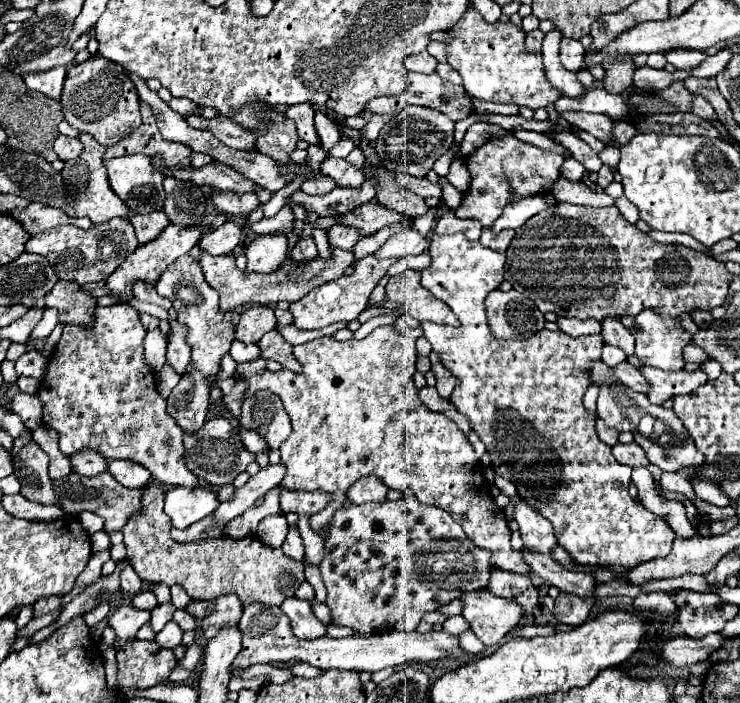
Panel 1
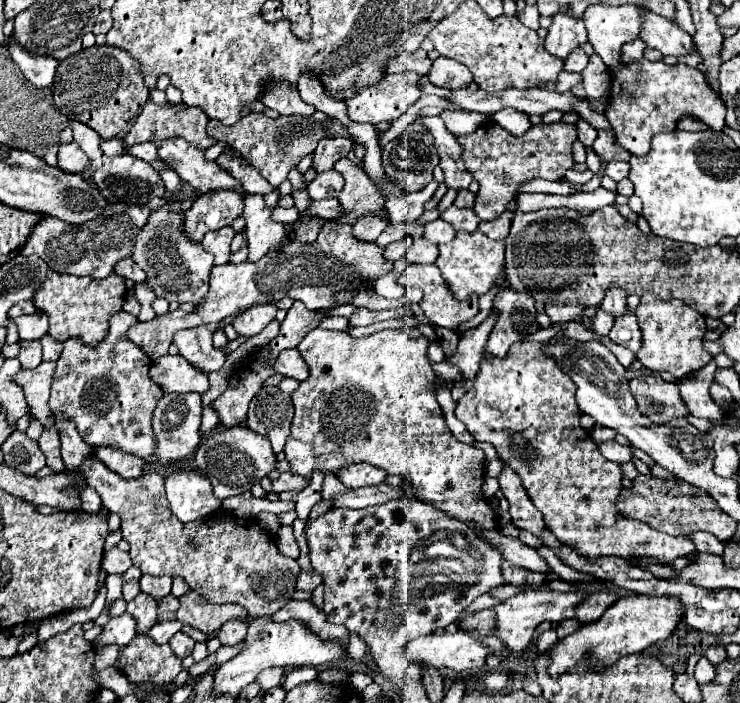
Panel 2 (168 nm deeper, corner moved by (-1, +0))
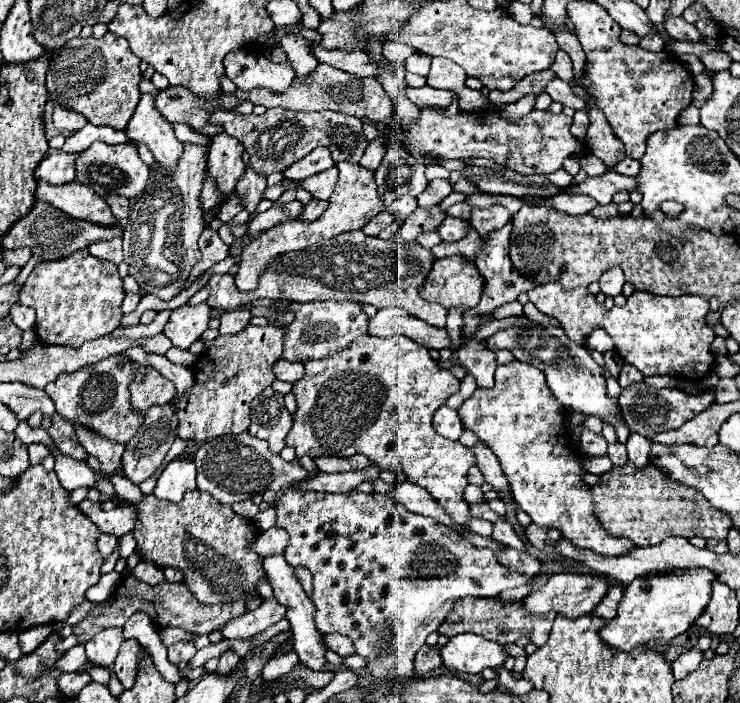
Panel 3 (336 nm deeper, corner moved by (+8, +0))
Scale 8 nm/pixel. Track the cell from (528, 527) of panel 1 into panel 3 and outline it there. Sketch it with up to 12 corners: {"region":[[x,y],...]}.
{"region":[[479,440],[473,446],[477,466],[493,490],[511,498],[497,456]]}

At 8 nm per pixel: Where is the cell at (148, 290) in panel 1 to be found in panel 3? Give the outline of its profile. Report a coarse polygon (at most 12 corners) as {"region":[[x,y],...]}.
{"region":[[123,238],[99,240],[89,246],[95,258],[119,264]]}

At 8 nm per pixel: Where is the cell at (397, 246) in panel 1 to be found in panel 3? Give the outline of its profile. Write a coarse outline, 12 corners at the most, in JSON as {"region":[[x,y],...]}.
{"region":[[447,216],[439,236],[445,242],[467,236],[469,220]]}

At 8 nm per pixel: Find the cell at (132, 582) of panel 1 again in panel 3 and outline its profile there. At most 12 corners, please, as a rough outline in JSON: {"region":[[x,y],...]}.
{"region":[[99,532],[97,546],[103,558],[109,558],[117,538],[109,532]]}

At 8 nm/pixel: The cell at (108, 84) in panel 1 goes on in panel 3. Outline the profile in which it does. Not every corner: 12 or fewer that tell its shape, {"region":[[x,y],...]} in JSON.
{"region":[[75,38],[47,88],[93,126],[123,130],[139,102],[127,40]]}

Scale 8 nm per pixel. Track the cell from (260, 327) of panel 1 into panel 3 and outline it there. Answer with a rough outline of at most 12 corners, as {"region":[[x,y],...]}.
{"region":[[247,308],[223,312],[219,332],[237,334],[249,324]]}

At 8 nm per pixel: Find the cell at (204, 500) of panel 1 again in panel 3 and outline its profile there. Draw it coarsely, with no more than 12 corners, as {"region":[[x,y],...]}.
{"region":[[177,458],[161,470],[153,494],[179,502],[195,486],[195,464]]}

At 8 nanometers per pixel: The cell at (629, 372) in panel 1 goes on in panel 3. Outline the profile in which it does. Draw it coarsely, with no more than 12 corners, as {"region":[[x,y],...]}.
{"region":[[631,384],[619,396],[627,426],[645,438],[681,428],[713,404],[687,394]]}

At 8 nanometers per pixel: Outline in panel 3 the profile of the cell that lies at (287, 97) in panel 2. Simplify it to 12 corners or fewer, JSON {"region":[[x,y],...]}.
{"region":[[233,50],[225,74],[239,90],[283,92],[291,62],[275,64],[259,50]]}

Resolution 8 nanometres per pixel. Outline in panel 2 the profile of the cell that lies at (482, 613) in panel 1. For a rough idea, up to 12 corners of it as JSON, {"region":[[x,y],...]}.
{"region":[[526,590],[494,606],[494,636],[526,650],[544,620],[574,618],[586,592]]}

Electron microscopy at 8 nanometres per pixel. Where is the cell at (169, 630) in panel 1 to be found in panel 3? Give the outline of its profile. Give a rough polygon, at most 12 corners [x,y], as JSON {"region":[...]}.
{"region":[[193,642],[169,646],[169,662],[189,662],[197,648]]}

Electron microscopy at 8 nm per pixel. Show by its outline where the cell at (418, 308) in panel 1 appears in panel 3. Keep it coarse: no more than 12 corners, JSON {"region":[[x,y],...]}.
{"region":[[463,256],[435,260],[421,296],[447,310],[479,304],[485,280]]}

